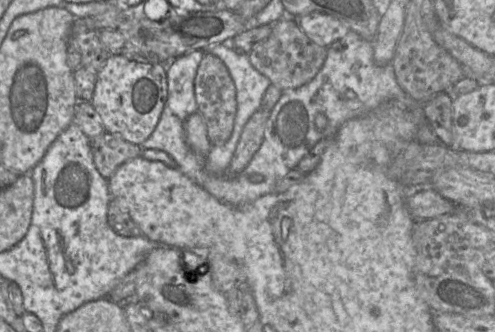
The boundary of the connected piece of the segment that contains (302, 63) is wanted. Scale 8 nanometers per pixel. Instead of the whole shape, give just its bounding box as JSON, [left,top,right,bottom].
[247,17,327,90]

